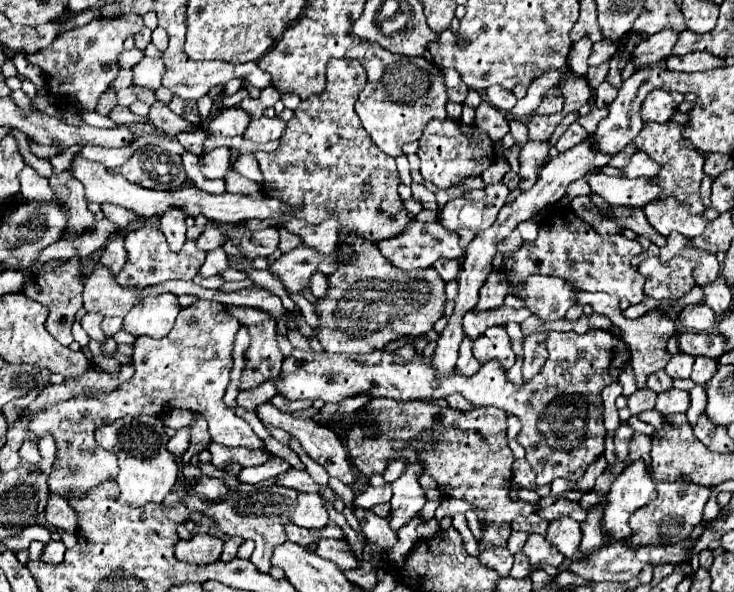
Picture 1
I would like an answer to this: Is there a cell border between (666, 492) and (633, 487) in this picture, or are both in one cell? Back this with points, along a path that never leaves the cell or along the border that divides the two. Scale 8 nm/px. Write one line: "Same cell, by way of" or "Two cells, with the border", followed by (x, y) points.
Two cells, with the border (626, 541), (634, 534), (629, 523), (633, 513), (657, 497), (656, 482)

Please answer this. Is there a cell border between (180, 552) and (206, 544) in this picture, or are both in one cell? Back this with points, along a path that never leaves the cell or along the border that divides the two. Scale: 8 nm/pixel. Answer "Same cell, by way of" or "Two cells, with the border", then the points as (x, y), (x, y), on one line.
Same cell, by way of (193, 545)

